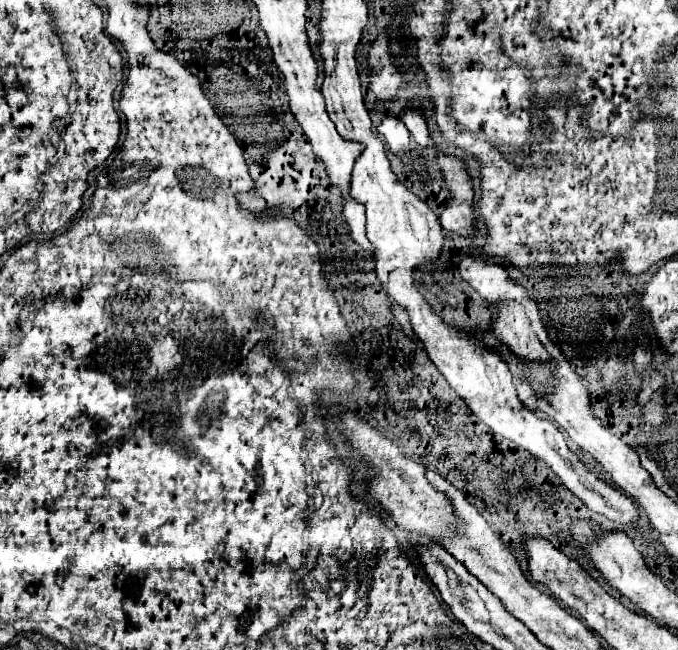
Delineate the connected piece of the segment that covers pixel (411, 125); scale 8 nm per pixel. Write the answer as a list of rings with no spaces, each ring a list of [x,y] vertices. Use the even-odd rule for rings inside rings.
[[[406,112],[402,116],[402,122],[406,124],[406,128],[410,130],[412,138],[420,144],[420,146],[432,146],[432,140],[428,138],[428,128],[424,118],[418,112]]]

